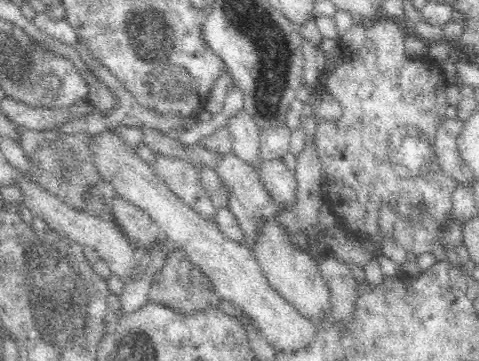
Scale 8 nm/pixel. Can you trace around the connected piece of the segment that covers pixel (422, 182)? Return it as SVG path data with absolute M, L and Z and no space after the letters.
M384 16L365 24L367 29L363 46L357 49L350 48L345 42L340 40L340 54L331 60L331 65L326 65L324 67L320 80L317 85L314 86L314 88L318 88L318 85L324 86L326 93L332 96L332 101L336 101L341 110L340 118L330 120L326 119L326 117L322 117L317 124L317 134L314 144L316 155L323 172L323 177L325 178L326 192L324 202L332 211L332 214L338 218L338 224L341 228L350 232L361 246L372 245L372 247L377 248L377 250L381 250L382 246L389 240L389 236L387 236L387 234L383 232L383 228L380 227L380 210L382 210L384 206L391 208L394 211L394 220L392 232L390 232L390 239L406 252L420 256L420 254L432 252L432 248L436 247L439 242L439 237L443 232L444 224L446 224L448 220L453 220L452 196L454 196L454 190L456 190L457 184L440 170L437 162L438 156L436 156L433 149L435 130L438 128L439 124L446 119L445 110L448 106L446 91L449 84L442 76L442 69L440 69L437 62L422 62L420 59L414 59L408 55L405 44L409 32L404 31L397 20L392 20L391 18Z

